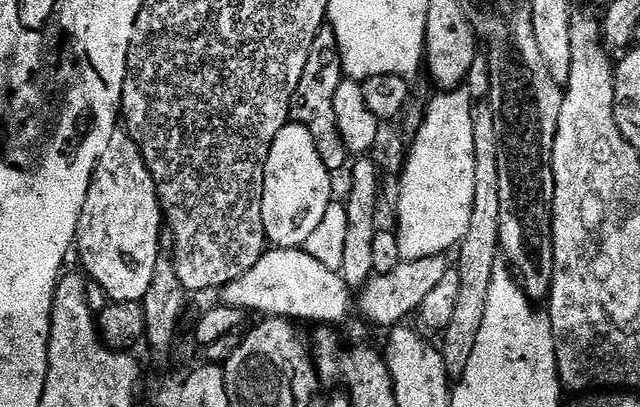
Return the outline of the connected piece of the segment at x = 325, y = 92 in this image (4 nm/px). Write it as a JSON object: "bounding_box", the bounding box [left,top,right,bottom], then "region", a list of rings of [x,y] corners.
{"bounding_box":[290,25,352,177],"region":[[[323,25],[316,33],[316,41],[312,41],[308,65],[304,65],[300,85],[296,85],[296,93],[292,93],[290,119],[308,129],[308,133],[312,133],[312,141],[316,141],[316,153],[320,153],[320,161],[324,161],[324,169],[328,169],[334,177],[338,177],[338,174],[346,166],[347,170],[352,163],[352,156],[344,145],[344,137],[340,137],[340,129],[336,129],[336,89],[343,78],[342,58],[336,33],[329,25]]]}

